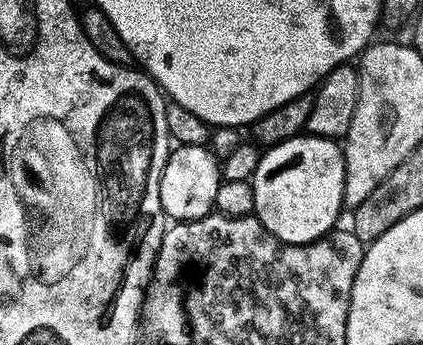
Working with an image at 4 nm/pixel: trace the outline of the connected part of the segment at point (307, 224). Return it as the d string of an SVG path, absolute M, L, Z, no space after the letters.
M303 133L295 139L267 146L262 160L256 165L252 180L255 205L253 214L282 243L315 243L323 235L335 230L338 214L344 211L346 185L346 157L335 140Z

